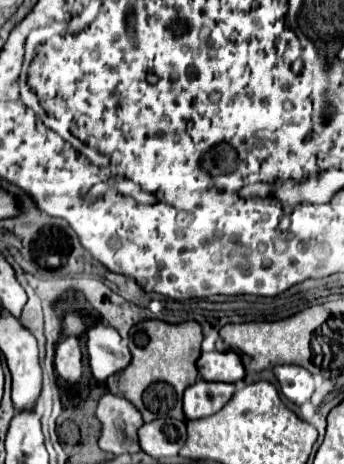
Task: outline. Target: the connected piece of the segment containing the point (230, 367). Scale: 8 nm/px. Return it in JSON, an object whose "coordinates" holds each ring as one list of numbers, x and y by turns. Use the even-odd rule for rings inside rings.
{"coordinates":[[212,351,212,353,202,353,198,357,198,371,202,379,206,381,242,381,244,379,244,365,240,363,240,355,234,351]]}

